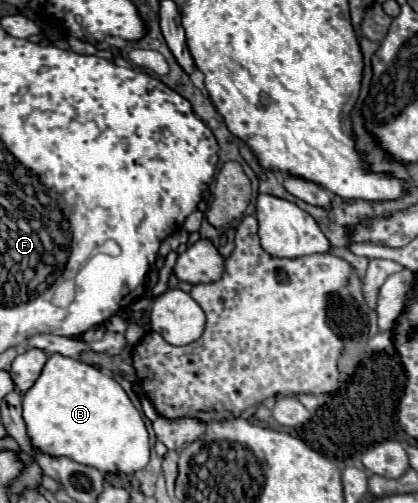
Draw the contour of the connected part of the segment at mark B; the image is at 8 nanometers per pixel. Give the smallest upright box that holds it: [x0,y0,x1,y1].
[22,353,150,473]

